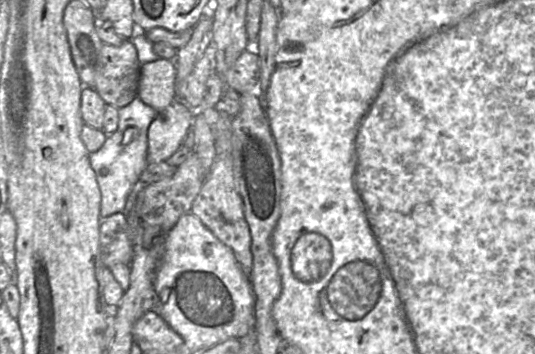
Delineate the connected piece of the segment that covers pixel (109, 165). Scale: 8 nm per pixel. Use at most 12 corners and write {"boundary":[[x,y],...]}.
{"boundary":[[138,96],[89,155],[100,218],[123,212],[158,112]]}

